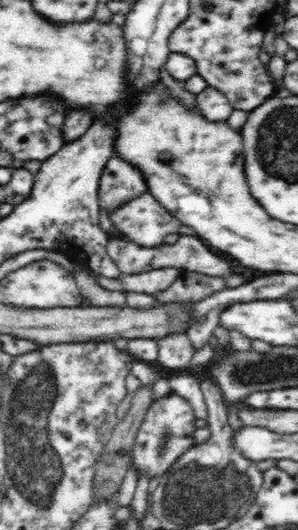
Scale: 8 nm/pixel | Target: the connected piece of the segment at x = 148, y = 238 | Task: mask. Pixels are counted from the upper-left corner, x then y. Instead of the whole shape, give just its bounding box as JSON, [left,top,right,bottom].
[109,191,182,248]

